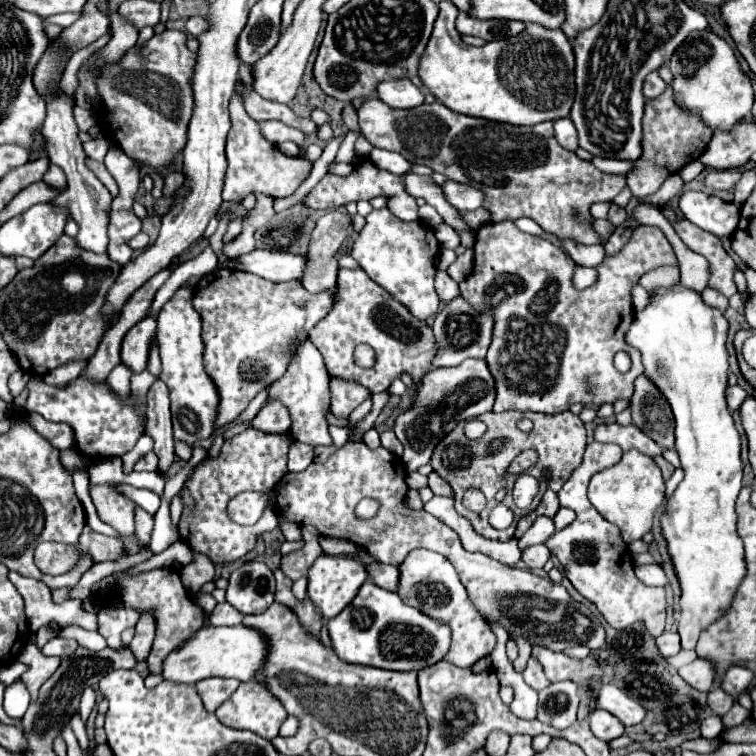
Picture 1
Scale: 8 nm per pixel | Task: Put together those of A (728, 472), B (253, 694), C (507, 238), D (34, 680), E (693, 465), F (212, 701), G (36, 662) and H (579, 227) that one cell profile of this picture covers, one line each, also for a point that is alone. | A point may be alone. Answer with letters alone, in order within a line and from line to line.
A E
B
C
D G
F
H

